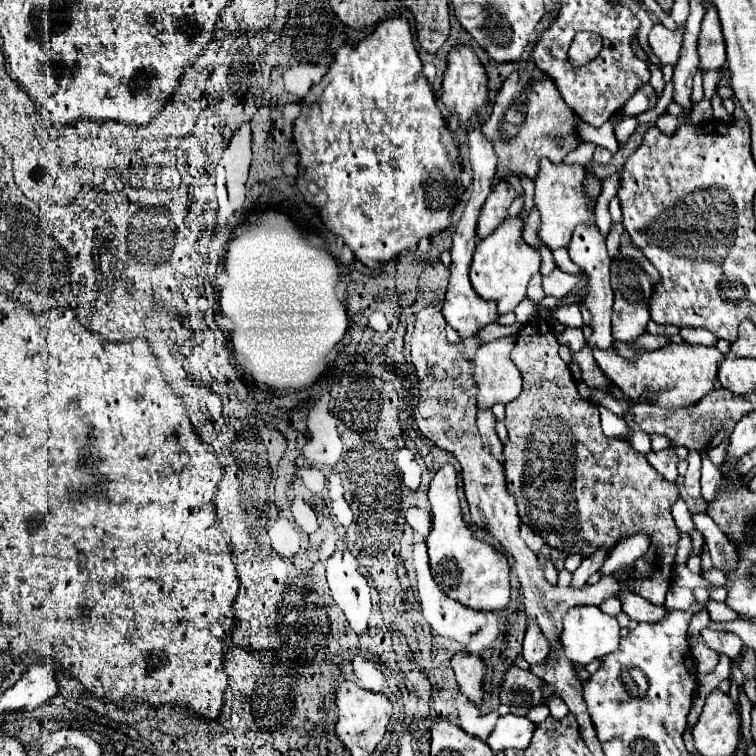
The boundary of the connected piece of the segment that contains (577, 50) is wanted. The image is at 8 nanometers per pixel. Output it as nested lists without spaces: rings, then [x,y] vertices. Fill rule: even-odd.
[[[578,32],[570,44],[568,60],[572,66],[584,66],[586,62],[598,58],[602,48],[603,40],[600,36],[594,36],[592,32]]]

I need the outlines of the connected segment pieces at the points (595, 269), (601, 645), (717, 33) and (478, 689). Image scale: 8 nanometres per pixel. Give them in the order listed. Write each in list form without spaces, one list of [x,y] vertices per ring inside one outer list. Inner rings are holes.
[[[578,226],[574,236],[572,236],[572,242],[568,246],[568,254],[570,254],[572,262],[578,264],[580,268],[584,268],[590,276],[590,290],[588,290],[584,304],[588,306],[588,310],[594,316],[594,322],[592,322],[594,334],[588,338],[588,342],[592,346],[598,346],[598,348],[608,348],[610,342],[614,342],[614,338],[610,334],[610,310],[612,310],[614,292],[612,292],[612,286],[610,286],[610,256],[608,256],[608,250],[606,250],[604,236],[600,234],[600,230],[596,226]]]
[[[576,606],[568,610],[568,616],[564,618],[564,630],[562,630],[562,644],[566,648],[566,656],[576,664],[590,664],[596,658],[602,658],[618,648],[620,642],[620,624],[614,616],[604,614],[598,606]]]
[[[714,6],[706,10],[702,20],[700,38],[698,38],[698,56],[700,56],[700,66],[698,66],[700,72],[720,68],[726,62],[726,46],[722,38],[718,12]]]
[[[458,652],[452,658],[452,668],[460,686],[460,692],[468,698],[470,704],[484,704],[484,676],[488,674],[488,666],[480,656]]]

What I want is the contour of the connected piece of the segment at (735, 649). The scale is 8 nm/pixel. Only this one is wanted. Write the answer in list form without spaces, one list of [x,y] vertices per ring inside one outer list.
[[[704,628],[700,632],[704,644],[712,650],[716,650],[718,654],[726,654],[730,658],[736,658],[742,650],[742,640],[736,636],[736,634],[728,634],[728,632],[722,632],[722,630],[710,630],[710,628]]]

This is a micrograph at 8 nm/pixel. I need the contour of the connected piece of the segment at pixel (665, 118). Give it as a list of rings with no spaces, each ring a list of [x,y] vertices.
[[[662,114],[658,120],[656,120],[656,126],[658,130],[662,130],[664,134],[674,134],[674,130],[680,126],[678,118],[672,116],[672,114]]]

